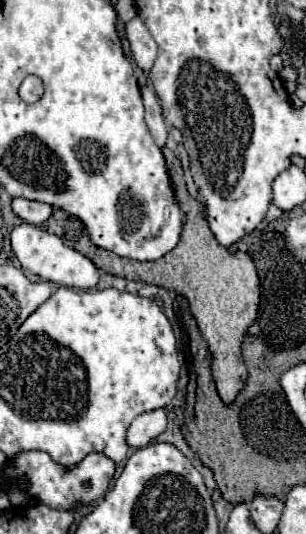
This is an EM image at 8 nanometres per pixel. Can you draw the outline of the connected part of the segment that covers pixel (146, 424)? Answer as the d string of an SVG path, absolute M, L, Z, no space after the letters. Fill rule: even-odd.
M157 409L157 411L149 411L149 413L143 413L139 417L135 417L135 421L131 423L129 431L127 431L127 443L129 447L145 447L149 445L157 435L161 435L167 427L167 417L165 417L165 411L163 409Z

